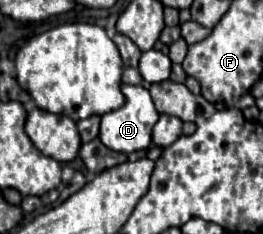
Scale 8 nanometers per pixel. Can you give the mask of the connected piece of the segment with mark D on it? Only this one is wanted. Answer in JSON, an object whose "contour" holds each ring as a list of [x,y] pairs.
{"contour":[[[121,85],[121,91],[125,95],[125,105],[109,111],[101,117],[101,131],[99,131],[99,139],[105,147],[119,151],[119,153],[133,153],[133,151],[141,151],[141,149],[149,149],[151,147],[151,129],[159,119],[159,113],[149,97],[149,91],[145,87],[137,87],[137,85]]]}

